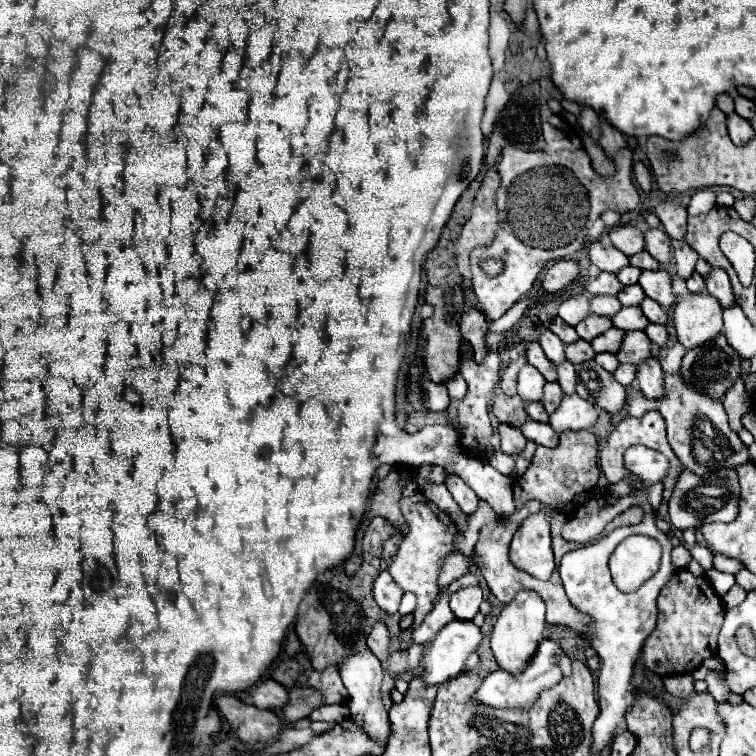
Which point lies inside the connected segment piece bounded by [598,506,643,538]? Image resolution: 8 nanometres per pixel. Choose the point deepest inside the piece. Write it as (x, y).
(632, 516)

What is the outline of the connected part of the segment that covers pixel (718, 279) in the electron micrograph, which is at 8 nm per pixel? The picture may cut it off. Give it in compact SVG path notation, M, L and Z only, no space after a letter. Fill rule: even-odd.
M711 268L709 276L705 278L705 284L707 284L707 292L711 296L715 296L723 308L727 308L727 306L731 306L735 302L729 276L727 276L727 272L723 268Z

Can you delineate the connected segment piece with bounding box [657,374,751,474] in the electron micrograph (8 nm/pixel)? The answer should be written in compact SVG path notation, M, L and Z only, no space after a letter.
M681 374L665 376L665 396L657 402L657 410L667 422L667 440L685 468L705 474L707 470L739 466L751 460L747 446L729 428L721 400L701 394L691 384L687 384Z

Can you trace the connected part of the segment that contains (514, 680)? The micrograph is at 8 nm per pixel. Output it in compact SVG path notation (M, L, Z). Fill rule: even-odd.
M543 640L523 672L517 672L517 674L509 674L503 670L489 672L479 692L475 694L475 700L491 704L495 708L529 708L535 702L535 696L539 696L543 688L551 688L561 680L563 674L559 668L559 652L561 652L559 644L555 644L553 640Z

